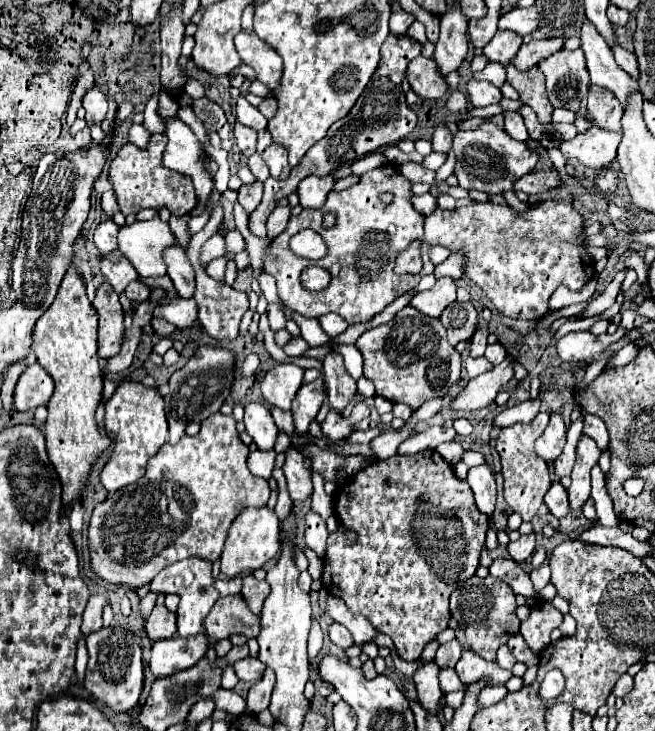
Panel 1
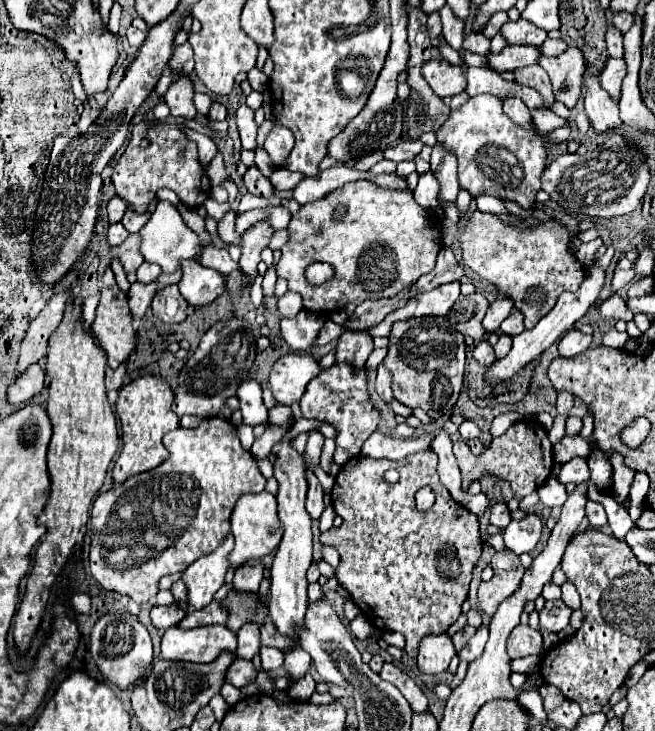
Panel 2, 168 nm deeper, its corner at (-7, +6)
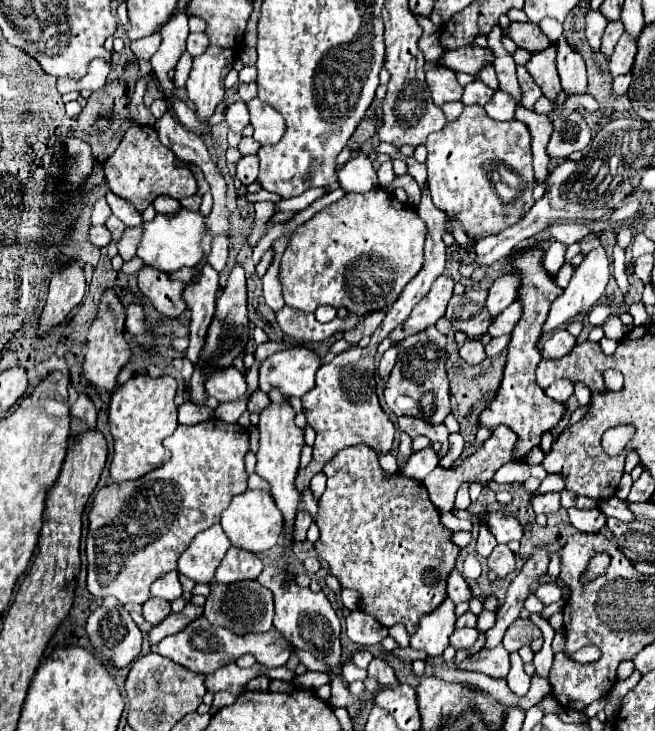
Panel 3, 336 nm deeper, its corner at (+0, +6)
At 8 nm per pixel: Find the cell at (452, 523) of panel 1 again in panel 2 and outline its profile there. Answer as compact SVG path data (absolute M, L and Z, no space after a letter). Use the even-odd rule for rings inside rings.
M432 449L414 453L402 461L370 459L362 455L352 457L336 475L336 483L330 495L336 513L342 517L342 525L332 527L320 535L322 543L336 547L340 553L340 565L336 569L338 583L350 593L354 605L362 611L364 617L368 617L368 621L372 621L374 627L382 631L398 631L406 637L404 651L410 659L416 657L420 639L428 635L442 635L460 617L460 607L468 597L472 569L482 555L478 517L456 503L448 489L440 485L436 467L438 455ZM386 469L396 469L400 473L400 481L396 485L384 481ZM424 485L436 489L436 503L426 513L418 511L414 503L414 493Z

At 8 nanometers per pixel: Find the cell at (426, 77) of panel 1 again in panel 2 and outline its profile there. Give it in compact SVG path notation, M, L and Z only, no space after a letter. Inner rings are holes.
M430 59L422 65L422 75L432 87L432 91L446 99L462 93L466 89L466 77L464 71L456 65L450 65L444 59Z

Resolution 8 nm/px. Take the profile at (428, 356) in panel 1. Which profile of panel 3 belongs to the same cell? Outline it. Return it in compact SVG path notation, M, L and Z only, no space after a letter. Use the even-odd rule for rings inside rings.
M429 327L397 343L399 359L395 363L389 381L385 383L385 401L397 417L409 415L427 423L443 423L443 419L451 413L449 379L445 373L445 359L447 359L445 343L447 337L439 333L435 327Z

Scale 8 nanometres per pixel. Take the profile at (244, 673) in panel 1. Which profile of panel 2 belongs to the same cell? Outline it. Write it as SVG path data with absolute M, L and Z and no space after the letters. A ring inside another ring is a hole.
M236 659L236 661L230 665L230 669L228 669L226 681L240 689L240 687L246 687L246 685L254 683L254 681L256 681L256 675L258 675L258 671L256 671L256 667L254 667L252 661Z

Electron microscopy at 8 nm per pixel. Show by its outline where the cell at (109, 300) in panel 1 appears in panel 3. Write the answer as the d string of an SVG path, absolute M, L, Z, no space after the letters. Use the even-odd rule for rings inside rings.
M107 289L101 297L99 315L89 329L87 353L85 353L85 361L83 361L83 375L85 375L87 383L91 383L91 387L97 393L101 393L101 391L113 393L115 391L117 375L127 365L127 361L131 357L131 349L123 337L123 325L125 325L125 309L123 309L119 297L111 289Z

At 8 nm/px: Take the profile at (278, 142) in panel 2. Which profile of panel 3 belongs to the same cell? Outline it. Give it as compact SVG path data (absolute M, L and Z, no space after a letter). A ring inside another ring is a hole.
M257 97L249 99L245 105L251 113L251 125L255 129L253 139L259 141L261 145L277 143L285 133L285 121L283 121L281 113L277 113L269 103L265 103Z

